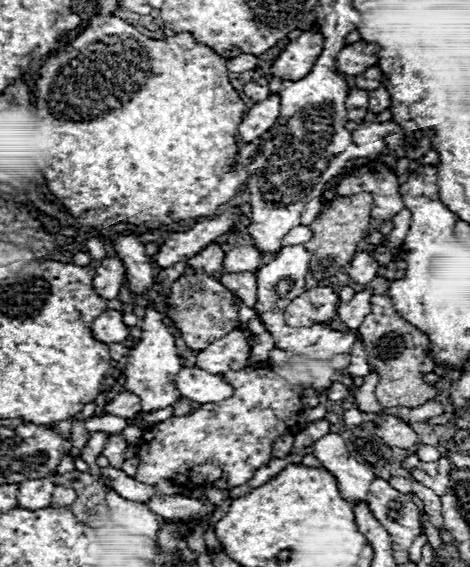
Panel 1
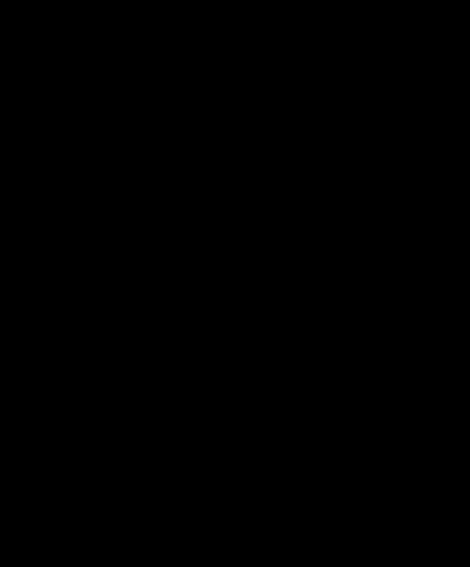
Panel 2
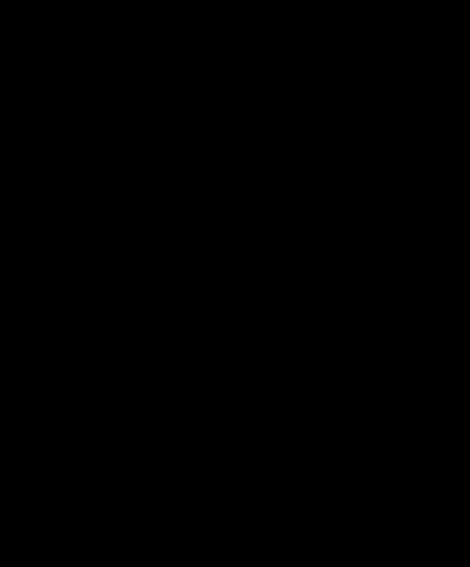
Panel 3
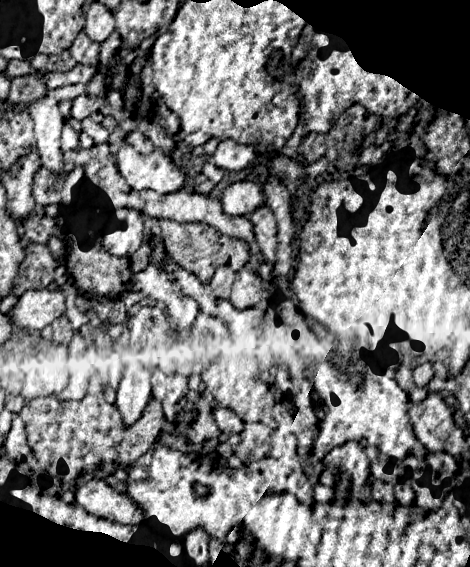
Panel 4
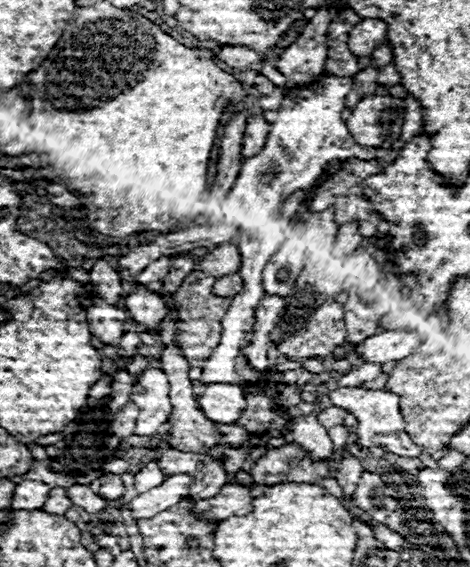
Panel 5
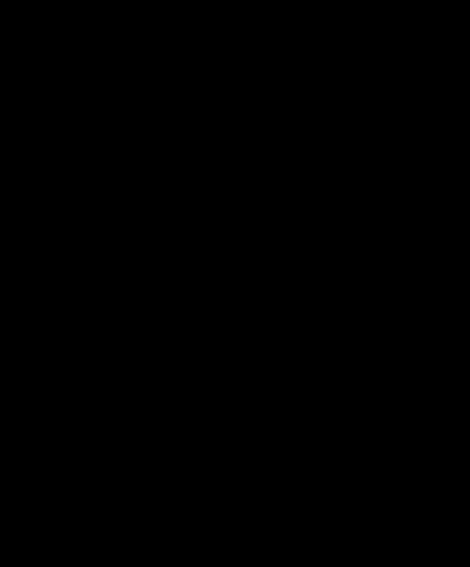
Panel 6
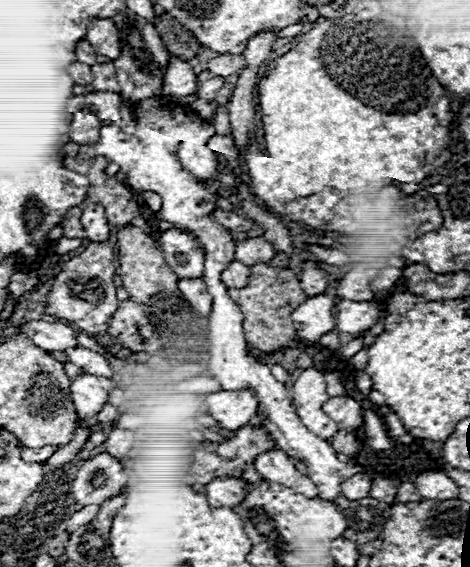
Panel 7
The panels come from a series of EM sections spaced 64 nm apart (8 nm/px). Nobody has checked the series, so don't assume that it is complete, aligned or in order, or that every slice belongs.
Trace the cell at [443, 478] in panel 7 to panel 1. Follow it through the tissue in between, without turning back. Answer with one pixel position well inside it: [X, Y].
[37, 494]

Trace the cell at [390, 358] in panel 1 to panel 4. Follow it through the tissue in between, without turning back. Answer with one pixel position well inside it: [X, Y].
[69, 437]

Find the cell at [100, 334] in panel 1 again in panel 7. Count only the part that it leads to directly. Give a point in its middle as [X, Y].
[354, 317]

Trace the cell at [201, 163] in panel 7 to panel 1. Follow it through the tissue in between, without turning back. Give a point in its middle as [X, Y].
[259, 119]

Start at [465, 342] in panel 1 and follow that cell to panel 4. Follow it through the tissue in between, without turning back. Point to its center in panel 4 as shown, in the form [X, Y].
[177, 492]

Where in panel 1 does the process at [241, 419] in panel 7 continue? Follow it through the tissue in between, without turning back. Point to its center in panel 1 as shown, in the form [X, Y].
[204, 388]

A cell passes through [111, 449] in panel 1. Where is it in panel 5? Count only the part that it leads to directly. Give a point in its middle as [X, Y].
[112, 488]

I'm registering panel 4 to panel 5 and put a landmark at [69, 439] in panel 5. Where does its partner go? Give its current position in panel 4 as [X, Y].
[138, 79]

